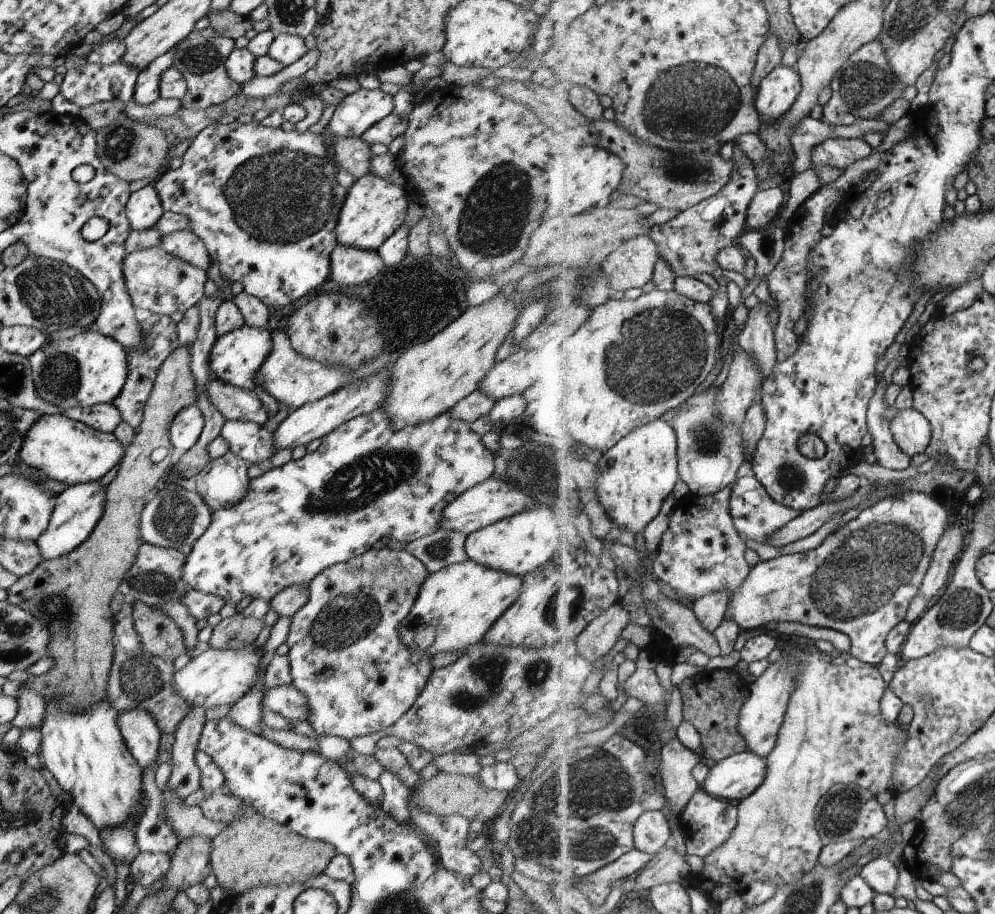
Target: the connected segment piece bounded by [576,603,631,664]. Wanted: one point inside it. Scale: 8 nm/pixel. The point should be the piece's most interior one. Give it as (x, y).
(602, 634)

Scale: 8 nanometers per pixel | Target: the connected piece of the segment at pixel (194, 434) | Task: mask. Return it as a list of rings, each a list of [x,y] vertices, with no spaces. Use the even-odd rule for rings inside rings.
[[[195,404],[179,410],[168,429],[168,438],[175,457],[183,456],[195,442],[203,430],[203,418]]]

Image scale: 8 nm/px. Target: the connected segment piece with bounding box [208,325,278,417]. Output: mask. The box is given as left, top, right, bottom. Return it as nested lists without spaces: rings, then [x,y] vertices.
[[[242,325],[240,328],[225,334],[219,338],[216,338],[215,344],[211,346],[209,352],[209,371],[211,377],[228,383],[229,385],[246,389],[253,390],[257,399],[263,404],[263,408],[269,412],[269,417],[275,415],[278,408],[278,403],[273,399],[273,396],[269,396],[265,392],[265,388],[258,387],[255,384],[255,372],[259,372],[259,366],[265,362],[267,354],[271,352],[271,334],[268,328],[257,328]]]

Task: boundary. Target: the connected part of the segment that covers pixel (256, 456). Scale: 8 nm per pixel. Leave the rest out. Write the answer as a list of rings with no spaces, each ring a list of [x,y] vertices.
[[[224,420],[220,436],[227,442],[228,451],[249,465],[266,463],[275,454],[272,434],[255,422]]]

